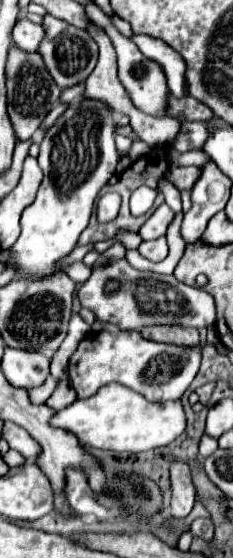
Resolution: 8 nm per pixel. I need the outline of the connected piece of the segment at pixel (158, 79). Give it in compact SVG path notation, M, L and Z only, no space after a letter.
M108 19L102 21L100 27L104 27L106 33L108 33L108 37L112 39L112 45L114 45L116 55L118 55L118 79L124 85L124 89L128 91L134 107L138 111L146 113L146 115L152 115L152 117L168 117L168 109L170 109L170 103L168 103L170 89L168 89L168 81L166 81L164 69L156 61L144 57L140 53L140 49L130 39L126 39L124 35L120 35L116 31L116 27Z

